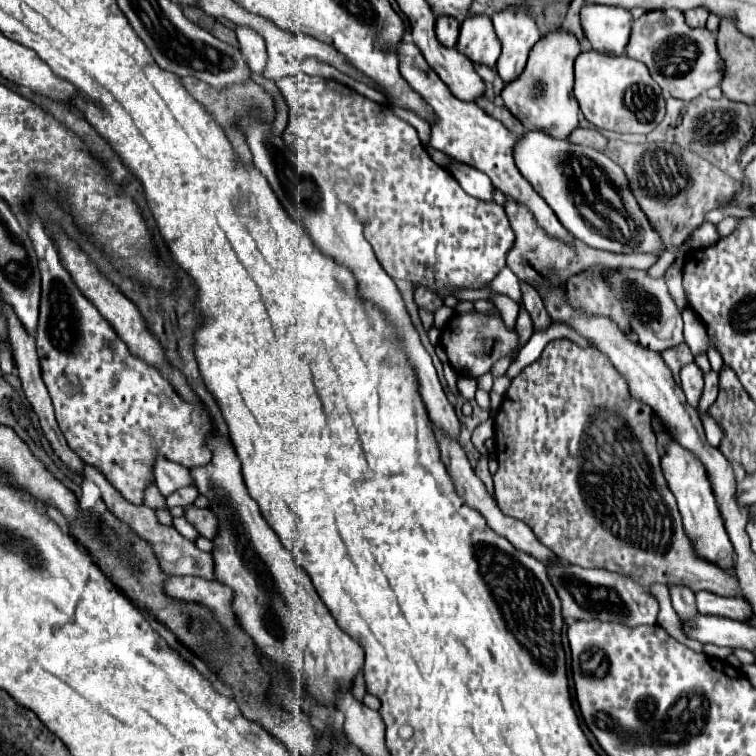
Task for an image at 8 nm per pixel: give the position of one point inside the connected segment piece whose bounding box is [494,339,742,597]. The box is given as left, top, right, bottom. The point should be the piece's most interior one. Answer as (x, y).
(577, 457)

